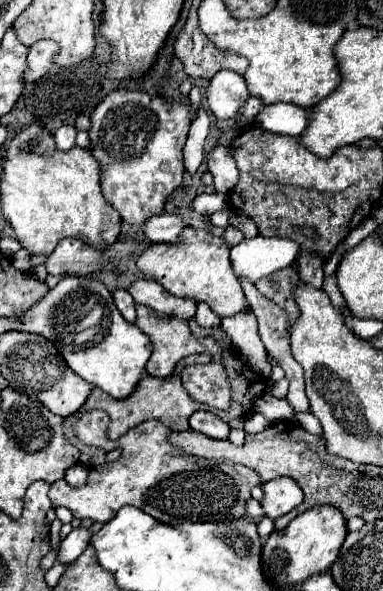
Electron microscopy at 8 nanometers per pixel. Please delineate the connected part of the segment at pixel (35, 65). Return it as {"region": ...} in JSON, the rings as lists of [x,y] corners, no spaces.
{"region":[[[38,40],[30,46],[28,54],[28,70],[24,74],[26,82],[40,80],[52,66],[54,66],[54,54],[58,52],[58,44],[50,40]]]}

